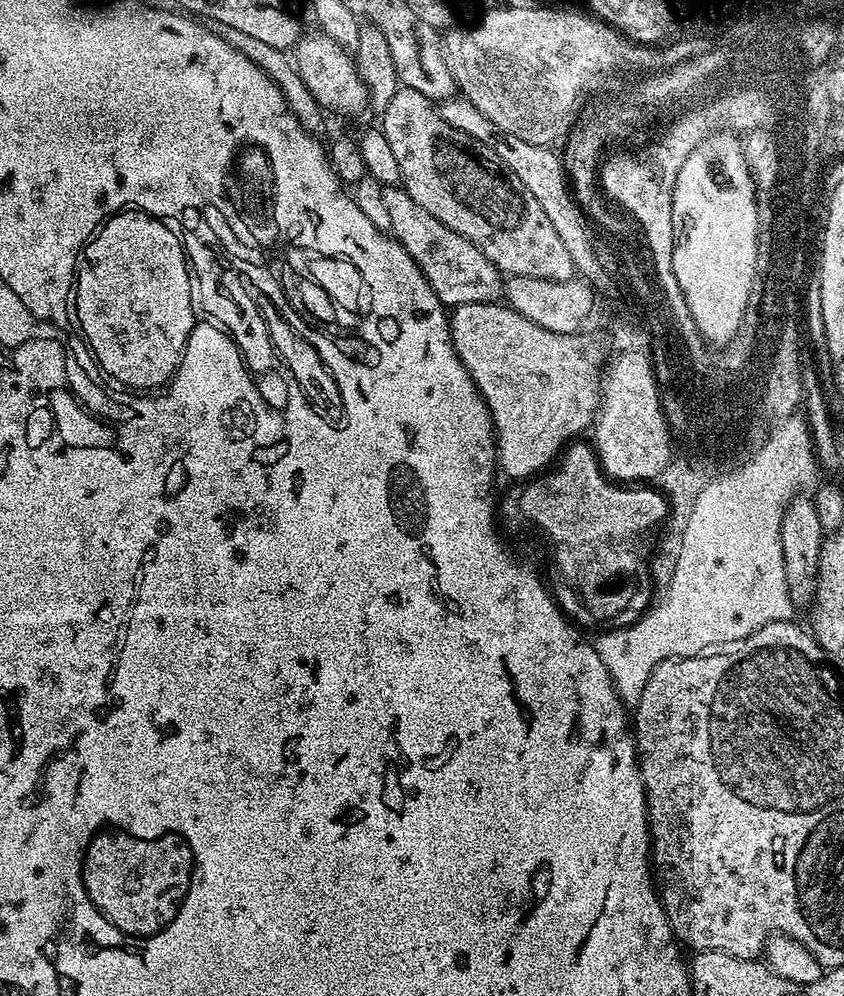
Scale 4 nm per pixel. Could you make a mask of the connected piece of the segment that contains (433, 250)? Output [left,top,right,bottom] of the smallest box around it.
[384,186,502,306]

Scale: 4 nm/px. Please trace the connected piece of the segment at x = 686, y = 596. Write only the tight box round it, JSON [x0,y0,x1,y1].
[595,464,808,705]

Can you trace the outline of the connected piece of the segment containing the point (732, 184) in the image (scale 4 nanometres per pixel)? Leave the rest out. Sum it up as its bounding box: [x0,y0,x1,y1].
[672,143,756,340]

